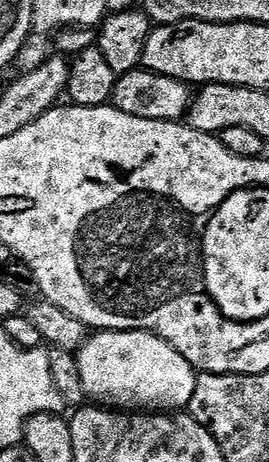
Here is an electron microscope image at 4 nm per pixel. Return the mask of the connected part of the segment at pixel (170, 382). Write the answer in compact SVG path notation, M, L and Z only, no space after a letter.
M97 331L89 335L76 353L76 365L85 397L113 410L172 414L187 409L190 398L194 398L196 369L153 332Z

